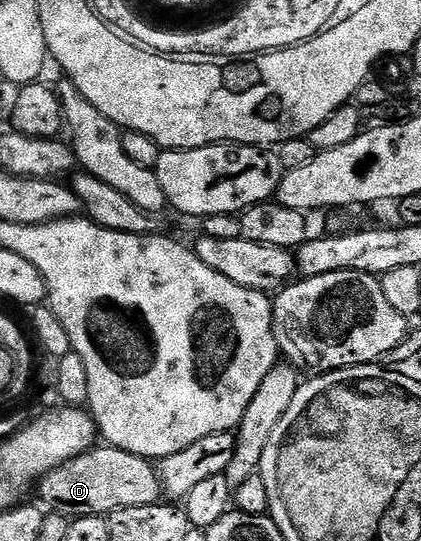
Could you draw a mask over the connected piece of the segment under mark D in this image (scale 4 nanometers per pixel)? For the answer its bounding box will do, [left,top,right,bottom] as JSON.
[36,446,162,518]

